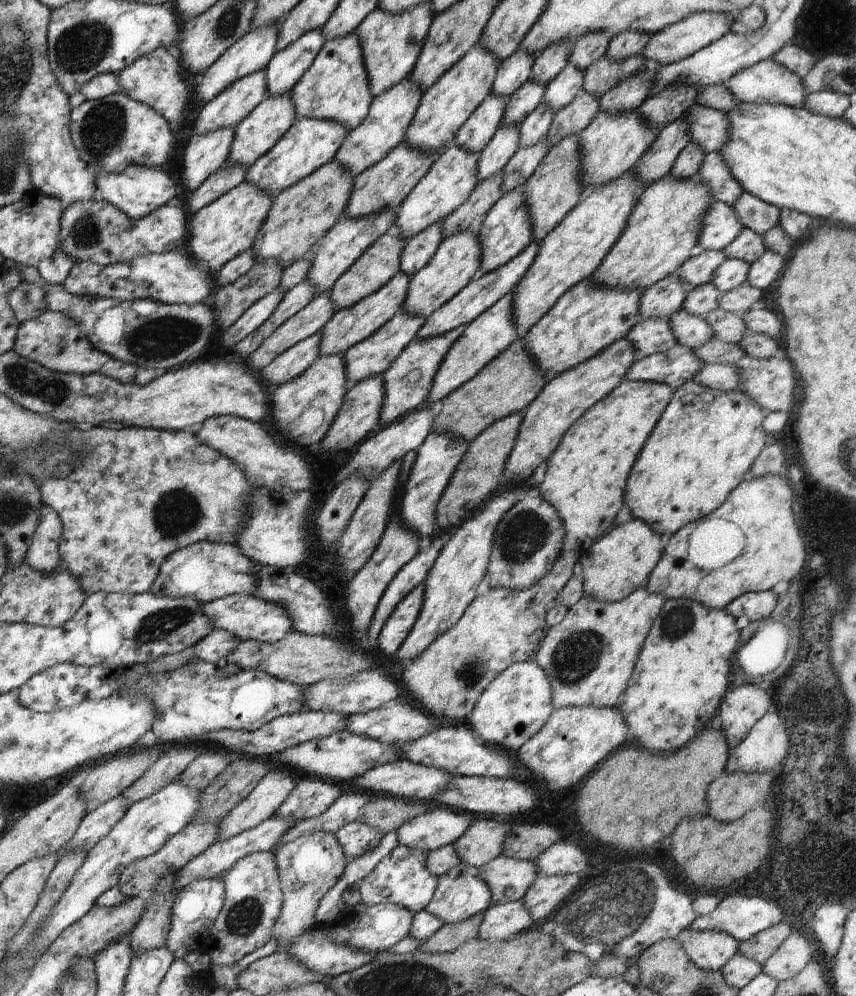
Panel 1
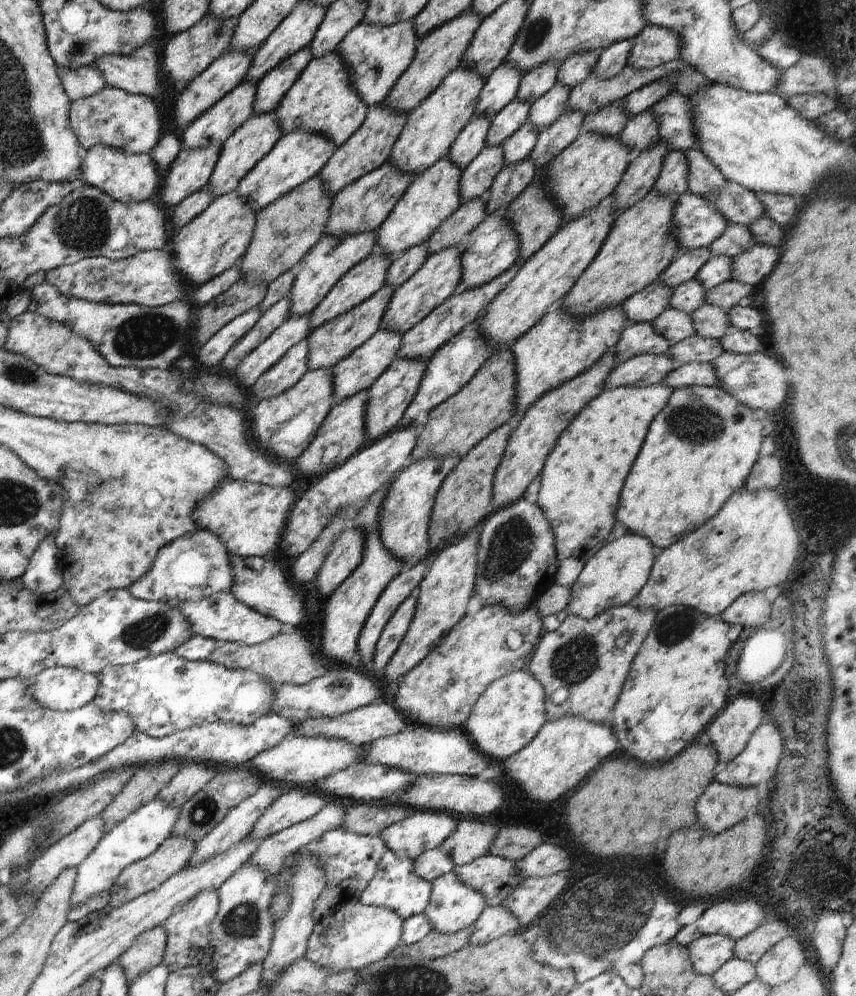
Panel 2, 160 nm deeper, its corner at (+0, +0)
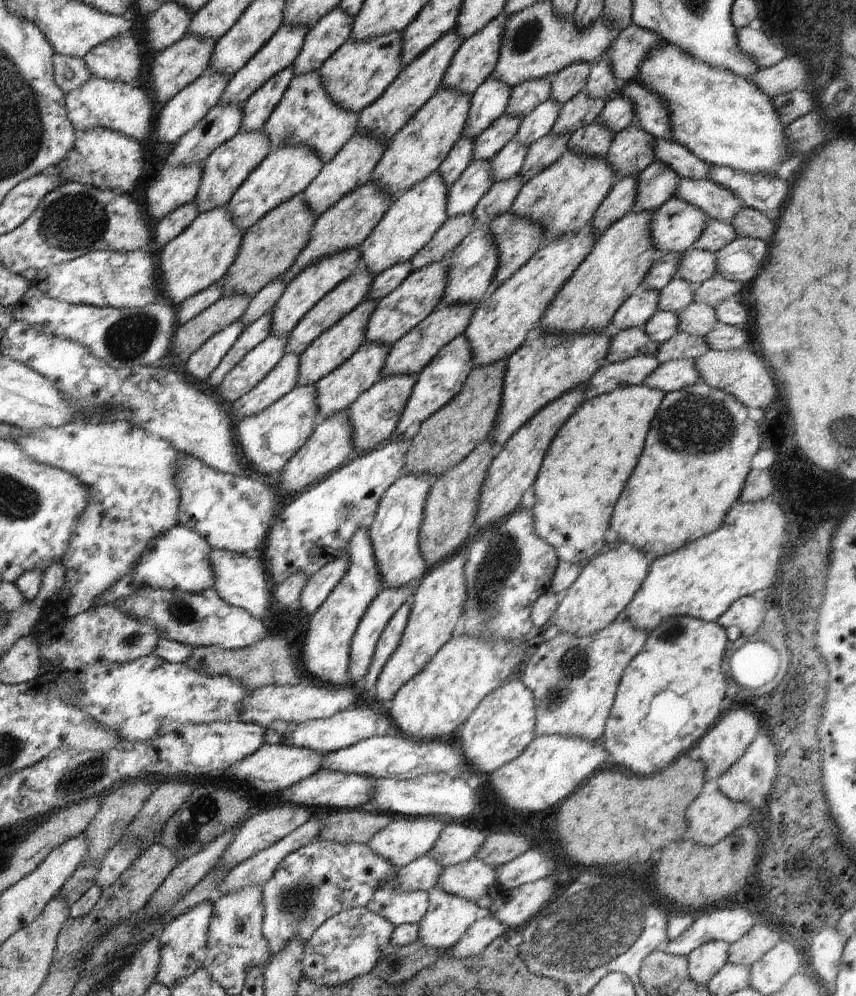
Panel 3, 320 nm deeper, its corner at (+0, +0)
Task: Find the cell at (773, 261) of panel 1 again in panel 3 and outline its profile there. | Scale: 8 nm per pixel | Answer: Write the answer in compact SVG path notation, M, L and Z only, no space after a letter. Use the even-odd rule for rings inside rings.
M736 237L720 247L716 257L716 274L731 281L750 282L768 258L769 242L750 237Z

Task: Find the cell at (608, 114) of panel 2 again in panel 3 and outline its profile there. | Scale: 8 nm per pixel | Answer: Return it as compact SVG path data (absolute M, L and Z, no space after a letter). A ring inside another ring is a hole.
M594 122L585 127L580 127L570 134L567 148L576 154L605 157L614 137L613 132L600 126L600 123Z

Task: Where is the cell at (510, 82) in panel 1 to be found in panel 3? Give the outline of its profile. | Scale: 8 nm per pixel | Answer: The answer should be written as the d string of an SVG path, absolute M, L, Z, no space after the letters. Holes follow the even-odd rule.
M488 77L471 96L462 137L474 140L497 118L504 115L509 104L511 90L507 84Z

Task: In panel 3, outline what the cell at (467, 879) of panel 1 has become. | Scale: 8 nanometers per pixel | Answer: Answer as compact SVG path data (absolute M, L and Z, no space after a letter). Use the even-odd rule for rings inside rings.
M435 886L429 892L429 905L419 922L418 940L440 953L449 950L463 938L469 926L485 914L472 901L448 894Z

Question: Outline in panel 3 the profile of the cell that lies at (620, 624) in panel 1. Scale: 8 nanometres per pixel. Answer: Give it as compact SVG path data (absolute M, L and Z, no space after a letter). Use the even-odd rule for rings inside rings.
M628 619L612 622L605 629L587 637L558 633L550 642L540 639L540 646L524 666L521 681L533 692L537 706L535 720L536 737L542 735L571 735L587 741L603 736L605 722L610 714L619 682L628 663L642 650L648 632L636 629Z

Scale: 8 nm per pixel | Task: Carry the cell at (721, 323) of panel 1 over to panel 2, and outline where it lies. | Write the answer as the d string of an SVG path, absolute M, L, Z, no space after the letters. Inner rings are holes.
M705 302L701 308L697 308L690 315L695 334L704 338L720 340L733 329L726 311L716 305L709 305Z

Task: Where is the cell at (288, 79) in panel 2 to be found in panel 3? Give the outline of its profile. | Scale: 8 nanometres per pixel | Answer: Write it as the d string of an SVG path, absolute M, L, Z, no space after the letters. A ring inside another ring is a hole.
M292 67L281 70L265 82L248 100L242 104L241 130L260 131L265 122L282 100L284 91L295 77Z

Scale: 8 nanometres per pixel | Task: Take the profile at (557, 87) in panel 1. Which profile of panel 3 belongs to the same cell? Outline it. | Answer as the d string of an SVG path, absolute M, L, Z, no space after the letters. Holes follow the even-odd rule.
M550 98L522 118L516 136L520 144L528 148L532 143L550 134L561 108L560 103Z

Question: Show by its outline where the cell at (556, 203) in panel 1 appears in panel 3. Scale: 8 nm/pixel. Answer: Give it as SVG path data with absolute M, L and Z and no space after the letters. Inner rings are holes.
M512 214L497 216L488 228L498 249L499 265L490 286L498 288L542 246L544 230L535 222Z

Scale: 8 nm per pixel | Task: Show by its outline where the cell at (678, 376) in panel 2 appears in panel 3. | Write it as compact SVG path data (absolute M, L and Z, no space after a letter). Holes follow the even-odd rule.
M674 359L658 365L643 380L643 384L646 387L669 393L692 386L700 378L701 376L693 360Z

